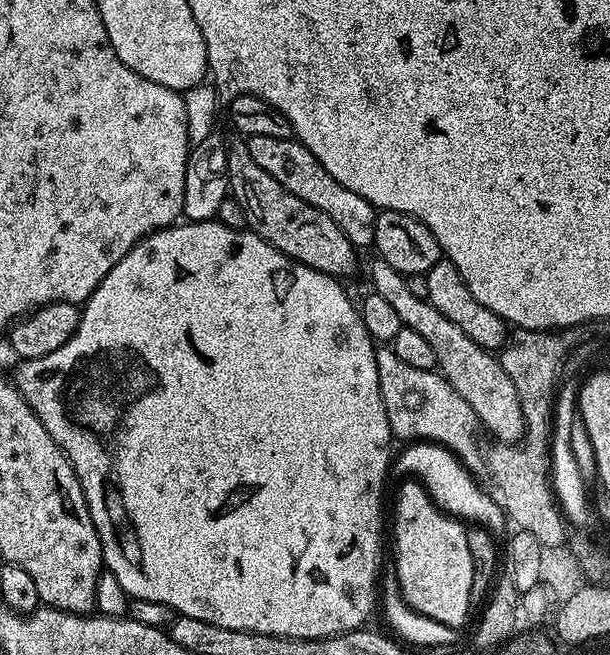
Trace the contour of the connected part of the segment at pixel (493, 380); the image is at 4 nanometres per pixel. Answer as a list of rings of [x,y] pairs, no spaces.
[[[379,258],[369,266],[371,289],[380,294],[398,313],[406,328],[417,331],[426,338],[433,349],[437,371],[450,382],[475,412],[479,425],[494,436],[499,443],[517,443],[523,439],[524,415],[521,400],[510,376],[502,368],[499,359],[489,350],[478,346],[458,326],[438,313],[428,300],[416,298],[408,281],[389,263]]]

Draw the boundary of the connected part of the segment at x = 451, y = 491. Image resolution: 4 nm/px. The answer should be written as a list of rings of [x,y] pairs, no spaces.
[[[416,442],[405,448],[408,449],[400,456],[401,470],[408,472],[404,474],[411,474],[419,483],[423,484],[430,494],[430,498],[441,510],[450,516],[455,516],[461,522],[485,528],[494,537],[500,538],[505,535],[506,517],[503,510],[492,497],[491,491],[484,489],[483,492],[476,485],[476,480],[472,477],[475,475],[465,468],[464,463],[455,454],[449,452],[447,448],[431,442]]]

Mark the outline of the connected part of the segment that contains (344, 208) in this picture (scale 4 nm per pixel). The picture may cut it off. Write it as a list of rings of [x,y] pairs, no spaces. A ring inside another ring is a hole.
[[[261,136],[247,137],[247,142],[250,158],[254,158],[254,162],[258,162],[258,166],[262,166],[262,170],[266,170],[266,174],[270,174],[274,182],[282,182],[282,186],[290,190],[290,194],[302,198],[302,202],[310,202],[314,210],[322,210],[322,214],[327,214],[337,224],[338,230],[342,230],[342,234],[350,238],[353,248],[363,250],[373,247],[377,209],[366,202],[362,194],[354,194],[354,190],[346,190],[342,182],[330,178],[330,174],[326,174],[326,166],[322,166],[322,162],[318,162],[318,158],[314,158],[314,154],[310,154],[304,144],[295,138]]]

